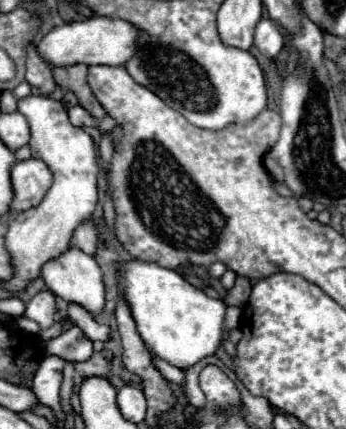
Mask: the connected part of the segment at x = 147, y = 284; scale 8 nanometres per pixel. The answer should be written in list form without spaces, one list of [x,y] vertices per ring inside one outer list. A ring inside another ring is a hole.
[[[137,259],[121,269],[119,289],[131,307],[141,339],[151,349],[151,353],[163,361],[179,369],[187,369],[217,353],[225,333],[225,303],[221,299],[211,299],[173,269]]]

